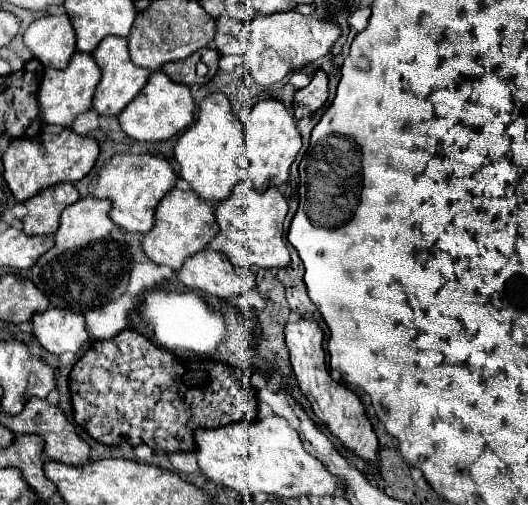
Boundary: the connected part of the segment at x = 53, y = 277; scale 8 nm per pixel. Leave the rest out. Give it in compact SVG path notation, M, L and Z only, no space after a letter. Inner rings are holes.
M84 197L68 205L62 213L60 229L56 231L54 247L38 259L32 269L34 285L50 297L52 307L86 313L116 301L128 287L132 255L126 235L110 219L110 199Z

